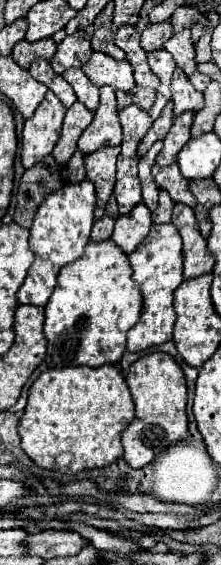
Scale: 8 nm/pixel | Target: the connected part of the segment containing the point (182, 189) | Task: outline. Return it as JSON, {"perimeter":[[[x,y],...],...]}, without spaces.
{"perimeter":[[[177,163],[167,165],[167,167],[155,165],[155,167],[153,167],[153,179],[155,179],[155,183],[157,183],[161,189],[165,189],[165,191],[171,195],[171,199],[173,199],[175,203],[185,203],[185,205],[189,205],[189,207],[195,207],[195,205],[197,205],[193,193],[189,191],[189,179],[185,179],[185,177],[181,175]]]}

